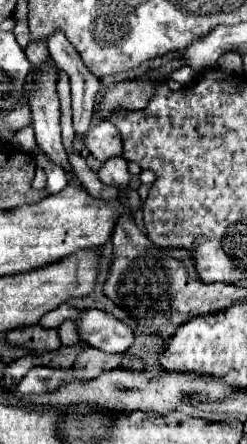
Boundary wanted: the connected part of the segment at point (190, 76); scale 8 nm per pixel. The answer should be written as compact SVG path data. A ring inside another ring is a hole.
M183 66L179 70L173 70L171 78L177 80L177 82L181 82L181 84L189 84L189 82L193 82L197 78L197 72L193 72L189 66Z

